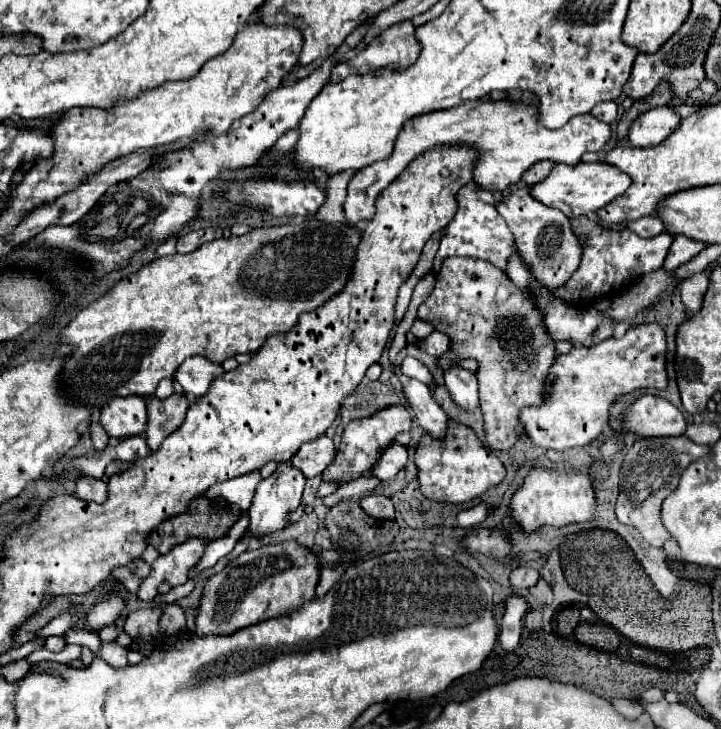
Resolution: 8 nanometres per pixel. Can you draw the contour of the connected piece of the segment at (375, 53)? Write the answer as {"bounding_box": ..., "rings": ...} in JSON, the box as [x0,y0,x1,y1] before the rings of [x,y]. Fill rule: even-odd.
{"bounding_box":[332,20,422,82],"rings":[[[410,20],[398,22],[398,24],[390,26],[388,30],[384,30],[380,36],[376,36],[356,58],[338,64],[338,66],[332,70],[332,82],[340,82],[340,80],[344,80],[344,78],[350,76],[350,74],[370,74],[370,72],[376,72],[376,70],[380,70],[380,68],[404,70],[404,68],[412,66],[412,64],[418,60],[420,50],[422,50],[422,48],[420,48],[420,42],[418,42],[416,36],[414,36],[414,24],[412,24]]]}

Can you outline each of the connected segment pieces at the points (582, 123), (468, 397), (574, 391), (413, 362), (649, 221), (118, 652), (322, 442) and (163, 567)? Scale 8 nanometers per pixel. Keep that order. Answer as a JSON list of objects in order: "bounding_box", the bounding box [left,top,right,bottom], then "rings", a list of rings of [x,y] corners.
[{"bounding_box":[344,100,612,224],"rings":[[[470,100],[450,110],[440,110],[434,114],[412,118],[398,134],[390,158],[384,158],[382,162],[374,162],[362,168],[348,182],[348,196],[344,202],[346,222],[358,224],[360,220],[372,220],[374,202],[378,194],[390,182],[394,182],[396,176],[418,154],[438,144],[474,146],[478,150],[478,164],[474,168],[476,186],[502,192],[504,188],[516,184],[522,178],[522,172],[540,160],[564,162],[568,166],[580,164],[582,156],[586,152],[598,152],[610,140],[610,134],[612,134],[610,126],[600,122],[592,114],[572,118],[560,130],[548,130],[538,122],[536,106],[528,106],[524,102],[508,102],[508,100]]]},{"bounding_box":[444,368,478,412],"rings":[[[452,368],[444,374],[444,384],[450,392],[450,398],[456,406],[460,406],[466,412],[474,412],[478,402],[478,382],[474,378],[474,372],[464,368]]]},{"bounding_box":[522,324,668,450],"rings":[[[640,324],[630,328],[622,338],[608,338],[594,346],[574,346],[568,354],[560,354],[550,368],[552,380],[552,394],[548,400],[538,408],[524,408],[522,410],[522,424],[526,428],[528,438],[540,446],[540,448],[552,448],[552,450],[568,450],[576,446],[586,446],[592,440],[596,440],[604,426],[610,422],[610,408],[616,398],[626,396],[634,390],[642,388],[656,388],[664,390],[668,386],[668,374],[666,374],[666,332],[660,324]]]},{"bounding_box":[400,356,432,386],"rings":[[[406,356],[404,362],[402,362],[402,366],[400,366],[400,370],[402,370],[404,376],[422,380],[424,384],[432,386],[432,372],[430,372],[420,360],[416,360],[416,358],[412,358],[412,356]]]},{"bounding_box":[626,218,666,238],"rings":[[[638,218],[634,222],[626,224],[630,230],[634,230],[642,238],[654,238],[666,230],[666,226],[660,222],[660,218]]]},{"bounding_box":[96,640,128,668],"rings":[[[110,640],[110,642],[102,642],[96,656],[110,662],[110,666],[114,668],[122,668],[128,664],[126,660],[126,654],[128,654],[128,648],[126,646],[120,646],[116,640]]]},{"bounding_box":[290,434,336,478],"rings":[[[324,434],[318,440],[304,444],[290,462],[298,470],[302,470],[306,478],[312,478],[312,476],[322,474],[334,462],[334,458],[336,458],[336,444],[332,438]]]},{"bounding_box":[138,538,208,600],"rings":[[[190,538],[182,546],[174,546],[168,554],[162,554],[152,566],[148,578],[142,580],[138,598],[140,600],[152,600],[158,596],[160,582],[168,582],[170,586],[184,584],[188,580],[190,570],[200,562],[204,548],[208,542],[202,542],[202,538]]]}]

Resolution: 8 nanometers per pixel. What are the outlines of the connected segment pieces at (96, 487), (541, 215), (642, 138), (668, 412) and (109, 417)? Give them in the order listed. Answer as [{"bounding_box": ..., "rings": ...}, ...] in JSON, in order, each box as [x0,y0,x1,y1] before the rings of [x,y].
[{"bounding_box":[76,478,108,502],"rings":[[[78,478],[76,482],[76,496],[88,502],[106,502],[108,492],[106,492],[106,484],[102,480],[96,478]]]},{"bounding_box":[498,186,582,290],"rings":[[[524,186],[514,190],[514,194],[510,192],[504,196],[504,200],[498,204],[498,212],[514,234],[520,258],[528,264],[530,274],[542,288],[558,290],[562,282],[570,280],[570,274],[578,270],[578,262],[582,260],[582,248],[574,236],[570,220],[560,210],[538,204],[538,200],[530,196],[530,188]]]},{"bounding_box":[628,104,680,148],"rings":[[[666,104],[640,114],[632,122],[628,138],[632,146],[652,148],[658,146],[662,140],[666,140],[678,126],[680,126],[680,116],[676,114],[676,108],[672,104]]]},{"bounding_box":[626,394,686,438],"rings":[[[646,394],[628,408],[626,428],[642,438],[650,436],[682,436],[686,420],[682,412],[664,398]]]},{"bounding_box":[100,398,146,438],"rings":[[[114,398],[102,406],[100,424],[108,436],[124,438],[146,430],[146,402],[144,398]]]}]

